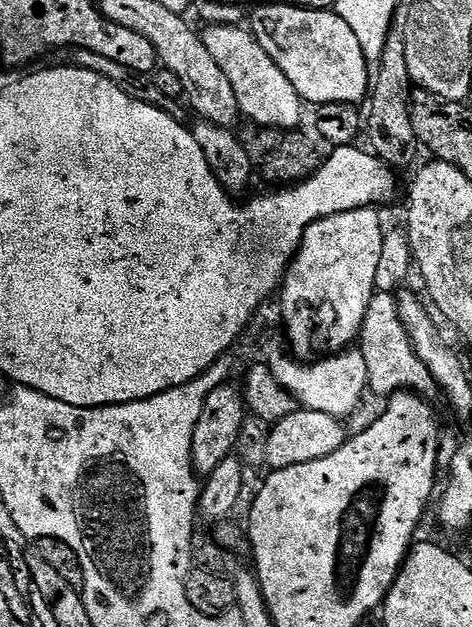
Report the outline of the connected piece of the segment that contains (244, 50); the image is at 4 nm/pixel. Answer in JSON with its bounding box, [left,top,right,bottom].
[200,24,304,130]

